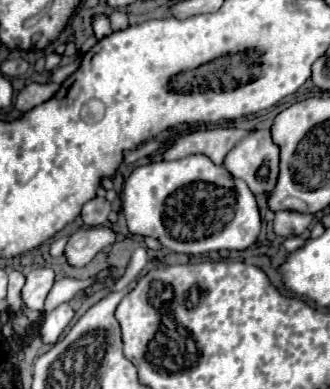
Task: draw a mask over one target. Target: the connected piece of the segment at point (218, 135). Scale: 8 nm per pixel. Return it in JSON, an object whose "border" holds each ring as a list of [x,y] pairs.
{"border":[[[210,128],[190,132],[174,142],[172,148],[164,152],[164,160],[178,160],[190,154],[206,154],[214,164],[222,164],[226,154],[244,138],[246,130],[240,128]]]}

